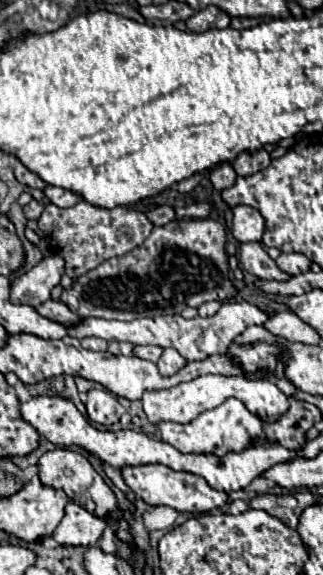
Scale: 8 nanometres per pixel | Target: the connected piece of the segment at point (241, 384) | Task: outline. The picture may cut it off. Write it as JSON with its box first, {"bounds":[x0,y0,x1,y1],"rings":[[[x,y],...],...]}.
{"bounds":[142,375,290,423],"rings":[[[204,375],[204,377],[194,379],[194,381],[170,387],[170,389],[146,391],[144,397],[142,397],[142,405],[144,405],[144,413],[146,413],[146,417],[148,417],[150,423],[160,423],[160,421],[190,423],[192,419],[196,419],[206,409],[214,409],[220,403],[224,403],[226,399],[230,399],[230,397],[240,399],[250,413],[254,413],[256,417],[268,421],[268,423],[274,423],[278,417],[282,417],[290,409],[288,397],[276,387],[274,381],[270,381],[270,379],[248,381],[248,379],[242,379],[242,375],[238,375],[238,377]]]}

